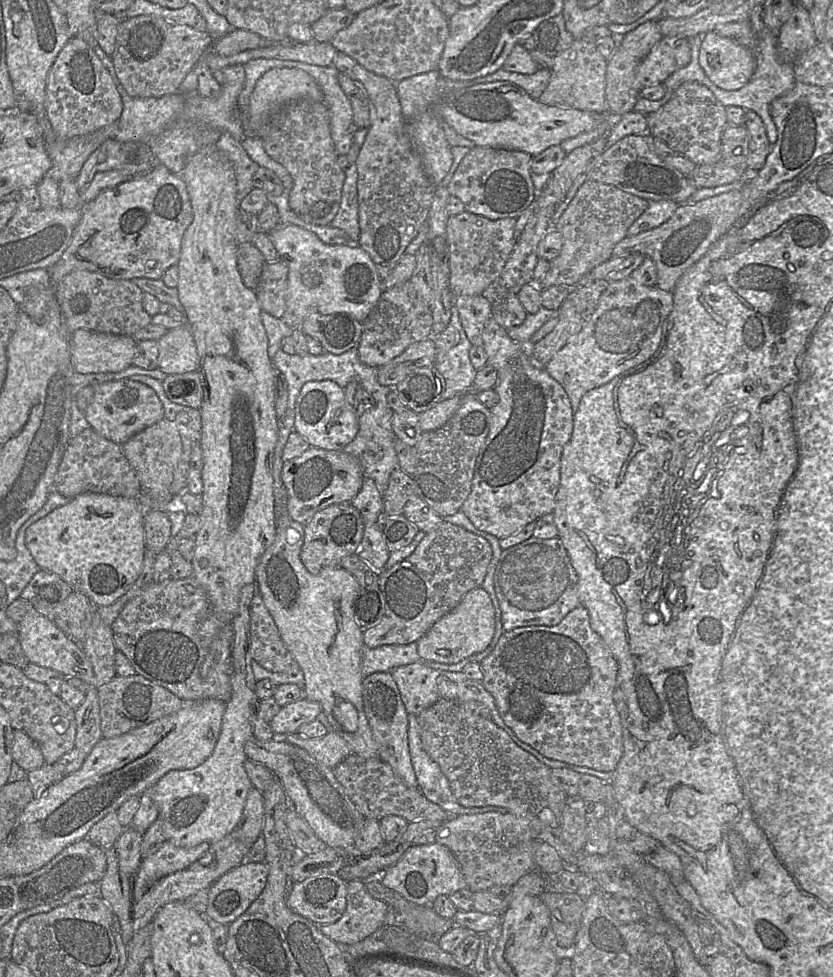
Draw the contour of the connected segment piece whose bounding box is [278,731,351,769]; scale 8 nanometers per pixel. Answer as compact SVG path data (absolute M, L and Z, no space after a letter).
M329 731L328 734L320 738L306 738L299 734L278 737L305 750L320 763L331 769L336 768L351 754L346 740L335 731Z

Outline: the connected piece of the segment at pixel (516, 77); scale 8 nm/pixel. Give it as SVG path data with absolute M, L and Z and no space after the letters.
M543 66L531 74L522 74L502 68L493 74L473 79L473 81L474 85L494 81L510 81L523 87L534 98L540 98L550 82L551 75L552 70Z

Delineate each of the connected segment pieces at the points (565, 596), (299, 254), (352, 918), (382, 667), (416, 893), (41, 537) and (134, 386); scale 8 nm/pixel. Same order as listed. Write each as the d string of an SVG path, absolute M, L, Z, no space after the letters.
M532 536L509 549L503 549L495 574L495 591L500 603L505 631L527 626L554 626L569 612L581 606L578 575L559 537L540 539Z
M294 224L278 225L271 231L271 240L280 259L289 266L287 306L283 317L281 317L289 326L299 328L313 310L317 310L321 314L345 313L359 321L364 321L377 305L384 291L383 281L369 254L360 246L326 244L314 232Z
M349 881L344 914L336 922L320 926L320 930L339 945L355 944L385 924L389 909L386 902L368 892L366 881Z
M415 641L405 645L382 645L372 649L364 646L363 677L376 672L391 672L398 667L420 662L417 644L418 641Z
M437 842L411 846L398 862L380 875L380 878L384 886L398 892L404 899L418 906L432 905L440 895L449 896L460 889L467 888L464 875L453 853Z
M83 493L31 525L25 534L25 545L41 570L58 575L75 592L87 596L97 608L110 606L130 589L142 572L146 553L145 511L136 499Z
M125 378L94 387L94 397L85 410L85 418L98 435L116 444L124 445L137 433L165 418L159 397L152 388L143 383Z

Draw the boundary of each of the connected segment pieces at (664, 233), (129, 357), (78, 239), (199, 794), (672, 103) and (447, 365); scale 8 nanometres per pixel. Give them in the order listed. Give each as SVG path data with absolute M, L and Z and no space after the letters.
M749 180L736 190L695 203L680 204L674 215L662 225L634 236L626 236L616 243L612 256L641 253L649 257L657 267L655 285L662 290L673 291L682 275L698 262L739 219L744 193L750 186Z
M78 329L71 334L71 362L80 374L120 372L132 365L137 341L131 336Z
M158 163L146 174L105 189L94 200L82 205L81 217L68 248L60 260L49 268L52 285L57 286L65 276L77 270L98 273L115 280L159 280L169 267L178 263L182 237L192 221L193 211L183 179Z
M249 663L244 672L234 670L231 698L226 702L221 734L212 754L194 769L168 772L152 787L167 841L184 848L194 847L222 839L238 826L253 787L245 769L244 748L253 736L252 712L258 700L256 683Z
M687 81L667 104L647 114L648 132L697 165L712 165L718 162L721 156L722 135L729 126L728 107L721 100L721 91L718 88L710 88L701 81Z
M454 296L449 324L439 335L434 335L437 348L434 365L445 378L446 399L472 389L478 372L470 360L472 343L462 326L455 301Z

